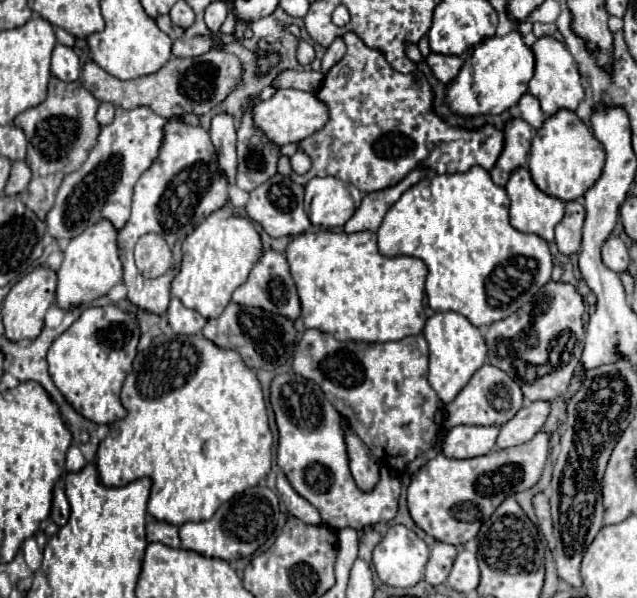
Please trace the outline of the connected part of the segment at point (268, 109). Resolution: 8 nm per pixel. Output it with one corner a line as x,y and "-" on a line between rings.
277,90
269,100
257,102
253,106
253,122
255,128
259,128
269,142
277,146
285,144
297,144
311,136
313,132
321,130
327,122
327,108
321,100
317,100
315,94
301,92
301,90

